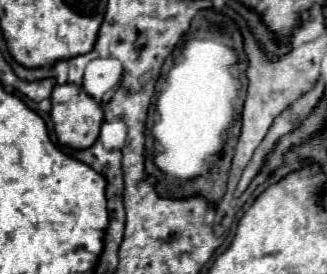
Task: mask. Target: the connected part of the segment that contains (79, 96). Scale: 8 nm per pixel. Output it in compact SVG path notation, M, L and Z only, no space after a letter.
M66 83L66 85L56 85L52 91L52 111L50 117L54 121L54 133L58 137L58 141L70 149L88 149L94 145L94 141L98 139L100 127L104 123L104 111L102 105L98 101L94 101L82 87L74 85L74 83Z

